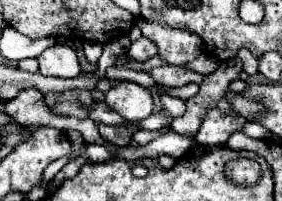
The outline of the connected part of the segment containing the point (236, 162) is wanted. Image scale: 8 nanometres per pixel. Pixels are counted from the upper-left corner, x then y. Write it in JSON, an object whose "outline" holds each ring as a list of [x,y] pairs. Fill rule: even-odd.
{"outline":[[[232,159],[226,163],[226,177],[236,185],[256,185],[258,179],[262,179],[262,169],[252,159]]]}

